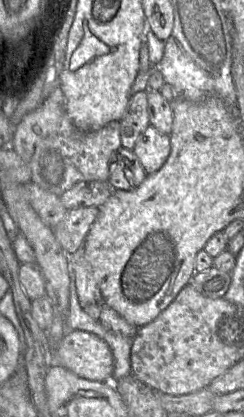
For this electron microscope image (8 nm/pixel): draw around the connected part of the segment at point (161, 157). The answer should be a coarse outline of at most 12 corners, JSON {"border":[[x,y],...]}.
{"border":[[149,124],[132,150],[152,174],[170,154],[170,135]]}

